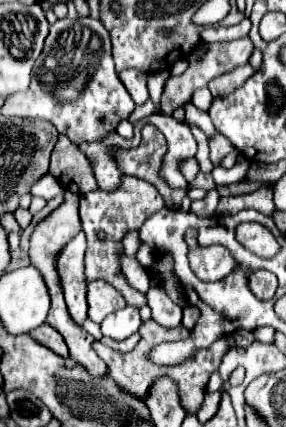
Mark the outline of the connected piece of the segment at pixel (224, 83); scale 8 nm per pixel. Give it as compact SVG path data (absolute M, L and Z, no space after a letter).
M242 65L242 67L236 67L234 71L230 73L224 73L220 77L214 77L210 83L208 83L208 89L214 97L224 97L224 95L230 95L232 91L240 89L246 79L250 79L254 73L254 69L250 65Z

